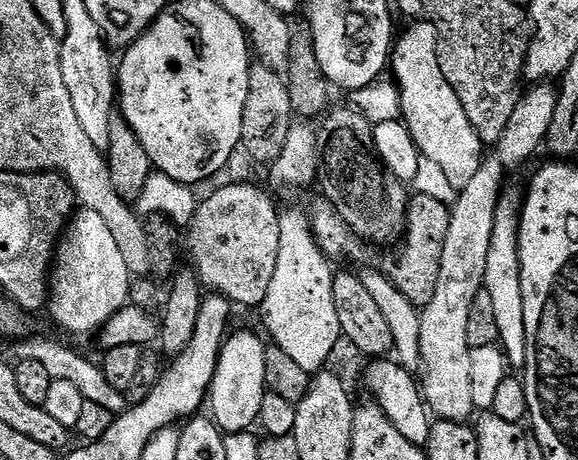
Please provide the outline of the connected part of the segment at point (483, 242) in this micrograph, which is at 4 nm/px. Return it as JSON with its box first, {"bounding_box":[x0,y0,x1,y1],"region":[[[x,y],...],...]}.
{"bounding_box":[420,82,557,423],"region":[[[543,82],[530,88],[533,89],[528,89],[515,106],[515,114],[511,114],[503,138],[488,149],[481,168],[471,177],[471,182],[456,193],[457,201],[452,201],[435,295],[420,311],[422,395],[436,419],[466,423],[476,411],[471,387],[472,349],[467,342],[467,317],[476,294],[484,289],[487,250],[491,250],[491,230],[495,230],[495,210],[507,184],[505,175],[516,164],[527,163],[536,154],[537,147],[540,149],[544,145],[557,105],[557,90],[552,85]]]}

